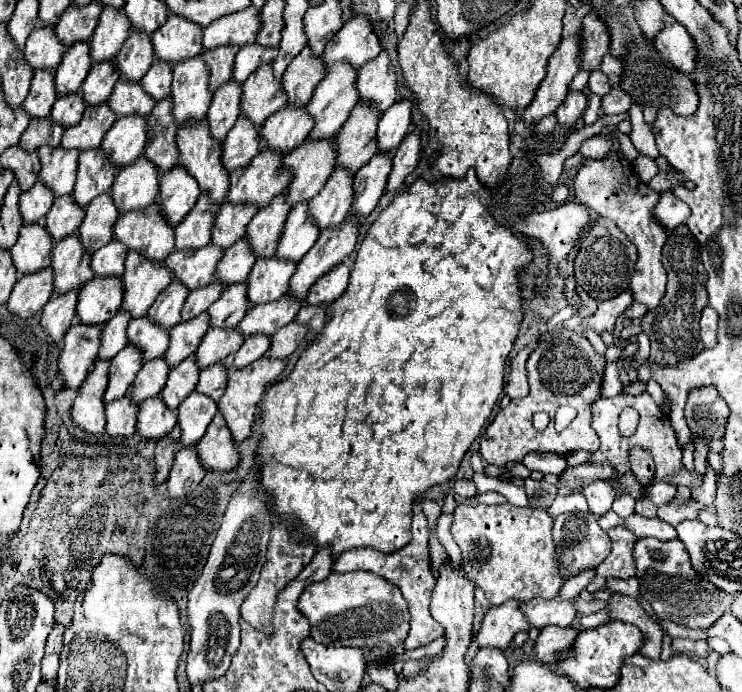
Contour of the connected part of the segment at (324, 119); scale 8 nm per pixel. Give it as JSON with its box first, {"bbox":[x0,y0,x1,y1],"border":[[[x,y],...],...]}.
{"bbox":[308,64,358,138],"border":[[[336,64],[326,70],[324,80],[316,86],[308,104],[308,112],[316,122],[310,138],[332,138],[348,120],[350,110],[358,102],[358,90],[354,88],[356,74],[350,64]]]}

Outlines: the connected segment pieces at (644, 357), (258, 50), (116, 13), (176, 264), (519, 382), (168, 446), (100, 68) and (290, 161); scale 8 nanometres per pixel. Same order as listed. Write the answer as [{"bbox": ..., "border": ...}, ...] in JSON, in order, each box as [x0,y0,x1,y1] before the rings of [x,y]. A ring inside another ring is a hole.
[{"bbox":[634,332,650,368],"border":[[[644,332],[638,335],[638,356],[634,360],[634,368],[638,368],[642,362],[648,362],[650,354],[650,340]]]},{"bbox":[232,44,278,84],"border":[[[260,44],[242,46],[240,52],[236,54],[234,76],[232,76],[232,78],[242,84],[258,66],[270,64],[276,54],[278,54],[278,48],[262,48]]]},{"bbox":[90,8,130,60],"border":[[[104,8],[100,14],[100,22],[90,38],[92,60],[112,60],[120,52],[128,34],[130,20],[126,20],[126,12],[122,12],[122,8]]]},{"bbox":[166,244,224,290],"border":[[[208,244],[206,248],[194,248],[194,252],[178,252],[174,250],[166,258],[166,266],[174,272],[174,278],[182,280],[190,290],[202,288],[210,284],[214,276],[214,268],[222,258],[224,248]]]},{"bbox":[506,348,530,398],"border":[[[524,348],[510,362],[512,370],[510,370],[510,380],[506,384],[506,394],[510,398],[524,398],[528,394],[528,378],[526,378],[528,354],[530,354],[530,350]]]},{"bbox":[154,426,180,486],"border":[[[174,426],[174,430],[170,434],[166,434],[164,438],[160,438],[156,442],[154,458],[156,458],[158,472],[154,476],[154,486],[160,486],[168,478],[170,468],[172,468],[172,462],[174,462],[176,448],[178,448],[178,438],[180,438],[180,432],[178,432],[178,426]]]},{"bbox":[82,64,118,106],"border":[[[94,64],[82,84],[82,96],[86,104],[96,106],[106,102],[118,78],[118,68],[114,68],[114,64]]]},{"bbox":[284,140,334,204],"border":[[[322,140],[322,144],[302,142],[284,158],[284,168],[294,174],[288,186],[288,202],[298,204],[314,198],[334,172],[334,140]]]}]

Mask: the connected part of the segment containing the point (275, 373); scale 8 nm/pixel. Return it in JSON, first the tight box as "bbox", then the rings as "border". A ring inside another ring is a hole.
{"bbox":[218,356,288,444],"border":[[[262,356],[258,358],[256,362],[252,362],[250,366],[246,368],[240,368],[240,370],[232,370],[228,372],[228,388],[222,396],[222,400],[218,402],[218,408],[220,412],[224,414],[226,418],[226,424],[234,436],[234,442],[240,444],[244,442],[250,434],[252,434],[252,424],[254,424],[254,416],[258,412],[258,406],[260,406],[260,400],[262,400],[262,394],[274,384],[278,382],[278,376],[282,374],[282,370],[286,368],[286,362],[288,360],[270,360],[270,356]]]}

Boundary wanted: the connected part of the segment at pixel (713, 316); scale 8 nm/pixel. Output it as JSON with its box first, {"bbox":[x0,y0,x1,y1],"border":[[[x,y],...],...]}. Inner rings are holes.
{"bbox":[700,306,718,348],"border":[[[706,306],[702,312],[702,318],[700,318],[700,336],[702,336],[702,342],[706,344],[706,348],[714,348],[714,344],[718,342],[716,330],[718,330],[718,314],[716,314],[716,310]]]}

